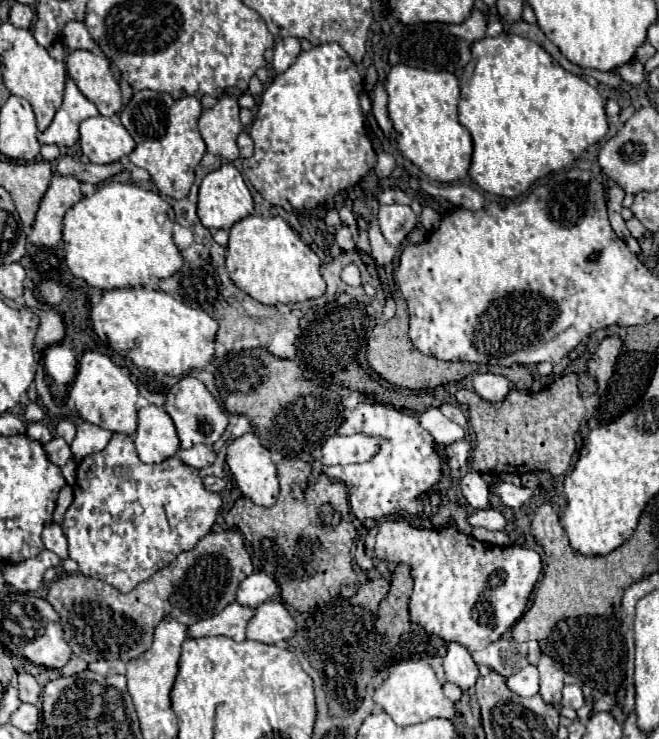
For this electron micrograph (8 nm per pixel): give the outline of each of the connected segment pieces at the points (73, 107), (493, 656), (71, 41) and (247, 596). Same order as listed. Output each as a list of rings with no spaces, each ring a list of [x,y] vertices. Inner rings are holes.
[[[67,80],[65,86],[65,98],[61,108],[55,112],[55,118],[51,126],[37,134],[37,140],[41,144],[57,144],[57,146],[73,146],[79,140],[79,124],[85,118],[97,116],[97,108],[93,102],[89,102],[79,88],[73,84],[73,80]]]
[[[499,638],[497,642],[491,642],[487,648],[471,652],[471,656],[477,664],[485,664],[505,678],[529,664],[527,644],[519,644],[511,638]]]
[[[69,22],[63,28],[61,42],[69,50],[93,50],[95,48],[95,42],[93,42],[93,38],[83,22]]]
[[[255,572],[255,574],[247,576],[247,580],[243,580],[243,584],[239,584],[237,602],[243,606],[249,606],[249,608],[257,608],[265,600],[269,600],[273,594],[277,594],[277,590],[279,588],[273,578],[269,578],[265,572]]]

